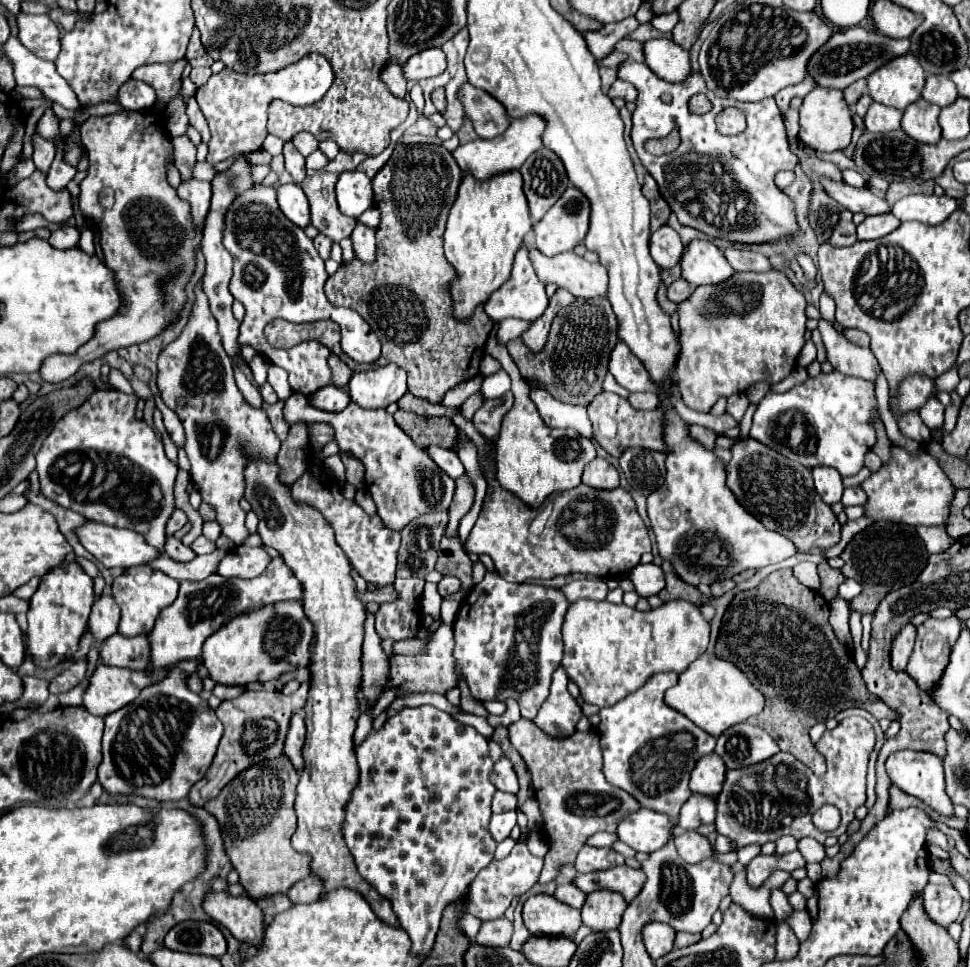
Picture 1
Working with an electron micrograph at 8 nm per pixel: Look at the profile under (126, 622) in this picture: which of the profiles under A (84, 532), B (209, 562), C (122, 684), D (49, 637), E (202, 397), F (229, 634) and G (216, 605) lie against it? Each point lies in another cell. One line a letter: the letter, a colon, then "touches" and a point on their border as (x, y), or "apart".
A: touches (135, 565)
B: touches (163, 571)
C: apart
D: apart
E: apart
F: apart
G: touches (166, 607)

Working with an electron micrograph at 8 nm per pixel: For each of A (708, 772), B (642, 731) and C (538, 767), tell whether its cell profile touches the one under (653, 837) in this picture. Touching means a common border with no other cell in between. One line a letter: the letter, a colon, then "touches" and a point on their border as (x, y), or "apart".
A: apart
B: touches (661, 813)
C: touches (624, 817)

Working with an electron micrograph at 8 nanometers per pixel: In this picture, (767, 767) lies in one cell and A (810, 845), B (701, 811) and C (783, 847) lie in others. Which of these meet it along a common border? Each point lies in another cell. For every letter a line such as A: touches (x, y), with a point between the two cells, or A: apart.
A: touches (813, 839)
B: touches (716, 810)
C: touches (788, 835)

